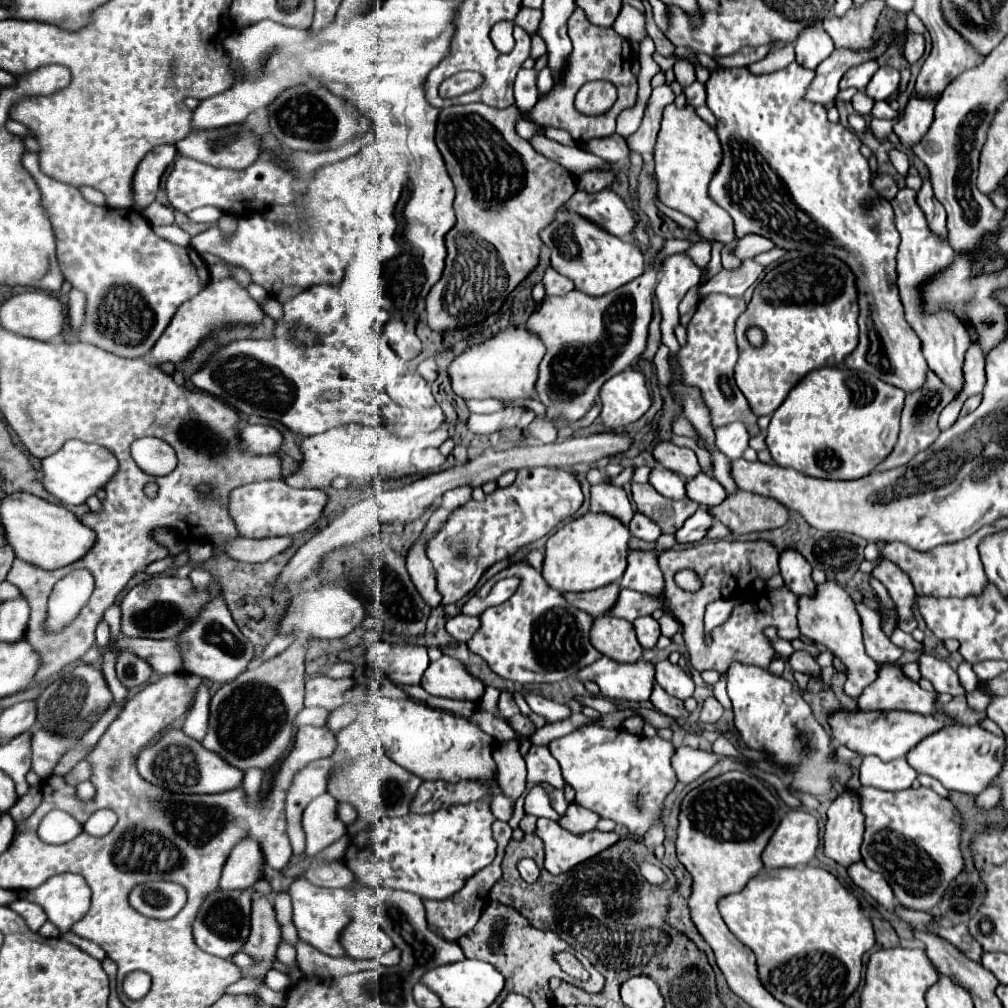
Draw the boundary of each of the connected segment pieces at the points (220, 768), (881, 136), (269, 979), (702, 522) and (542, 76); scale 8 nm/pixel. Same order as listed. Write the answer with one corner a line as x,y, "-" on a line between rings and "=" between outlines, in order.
181,730
165,732
153,746
145,748
137,758
137,772
149,784
181,794
221,794
241,786
243,772
231,768
221,756
203,748
197,740
187,738
=
905,107
900,109
898,117
894,120
877,120
877,118
873,118
871,124
869,124
869,130
873,132
873,136
875,136
877,140
885,140
885,138
893,132
893,126
903,118
904,111
=
269,970
265,974
265,984
271,990
275,990
275,992
285,992
287,986
289,986
289,976
283,974
283,972
279,972
279,970
=
699,506
699,510
695,512
695,516
691,516
683,528
679,528
677,532
677,542
699,542
707,536
707,530
713,526
713,516
709,514
709,508
=
545,66
545,68
539,72
539,78
537,78
539,94
549,92
549,90
551,90
551,82
553,82
553,76
551,76
551,72
549,72
549,66

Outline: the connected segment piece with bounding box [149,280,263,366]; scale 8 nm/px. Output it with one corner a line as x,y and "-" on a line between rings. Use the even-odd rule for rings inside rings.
211,280
203,288
203,292
199,292
199,296
181,304
175,318
171,320
171,324
163,332
161,340
153,346
149,362
151,364
173,362
177,366
217,326
223,326
223,324
259,324
261,318
263,318
261,308
257,308
257,302
247,294
247,290
243,286
239,286
237,282
229,282
229,280

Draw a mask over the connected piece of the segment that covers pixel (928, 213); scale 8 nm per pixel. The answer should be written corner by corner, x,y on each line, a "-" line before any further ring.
923,180
923,186
921,186
919,194
917,194
917,204
919,204
921,212
923,212
925,218
927,218
929,230
935,232
939,238
945,238
945,236
947,236
945,210
941,208
939,200
935,200
933,188
931,188
931,182
929,182
929,180

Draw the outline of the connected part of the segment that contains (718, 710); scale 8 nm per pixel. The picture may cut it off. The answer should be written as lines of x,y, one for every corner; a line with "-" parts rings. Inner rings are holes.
707,698
701,706
701,714
699,714
699,722
717,722
723,716
723,706
717,702
717,698

